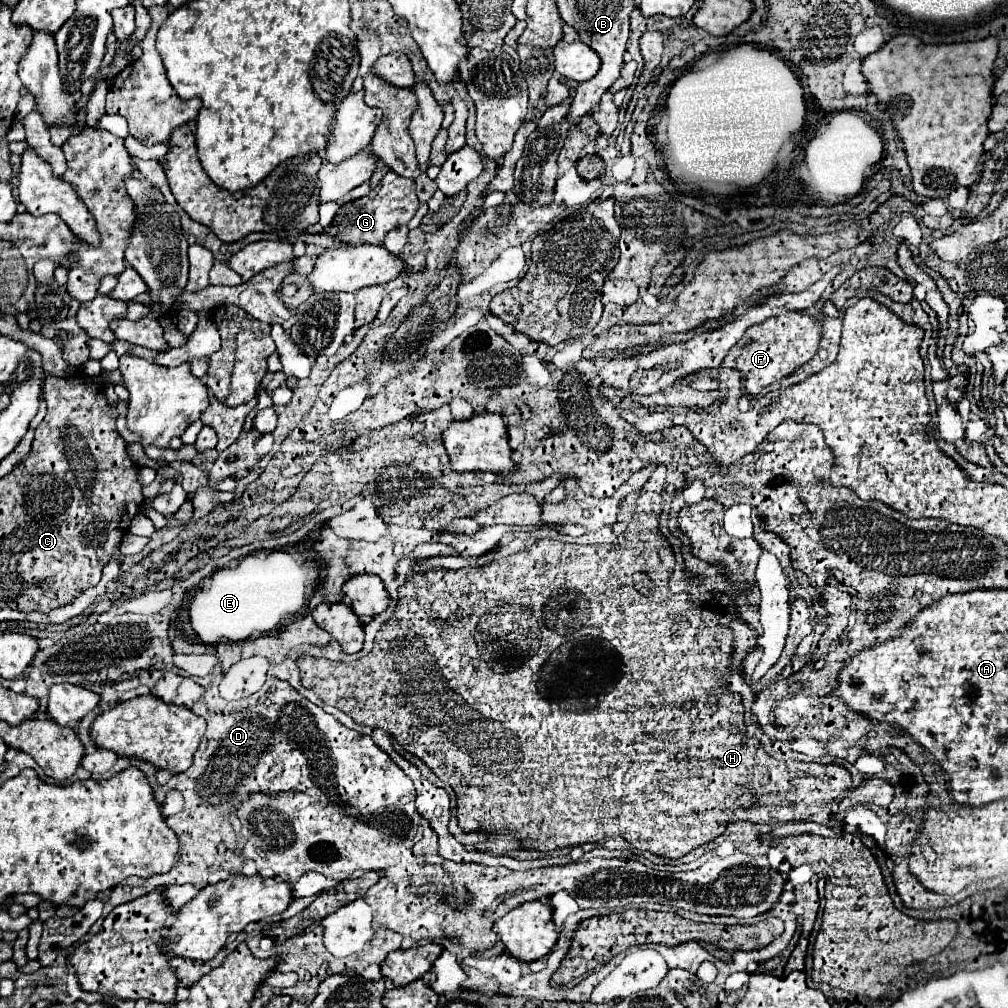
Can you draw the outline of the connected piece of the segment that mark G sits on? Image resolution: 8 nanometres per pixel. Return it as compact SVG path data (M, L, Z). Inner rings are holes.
M388 171L380 185L376 185L370 195L362 197L362 199L356 199L356 201L350 201L346 203L334 217L334 223L332 223L332 231L334 237L342 243L342 245L362 245L362 243L374 243L374 245L382 245L384 243L384 237L386 233L390 233L392 229L396 227L402 227L406 225L412 215L416 213L420 201L416 197L416 185L412 179L406 179L406 177L400 177L396 175L394 171Z

